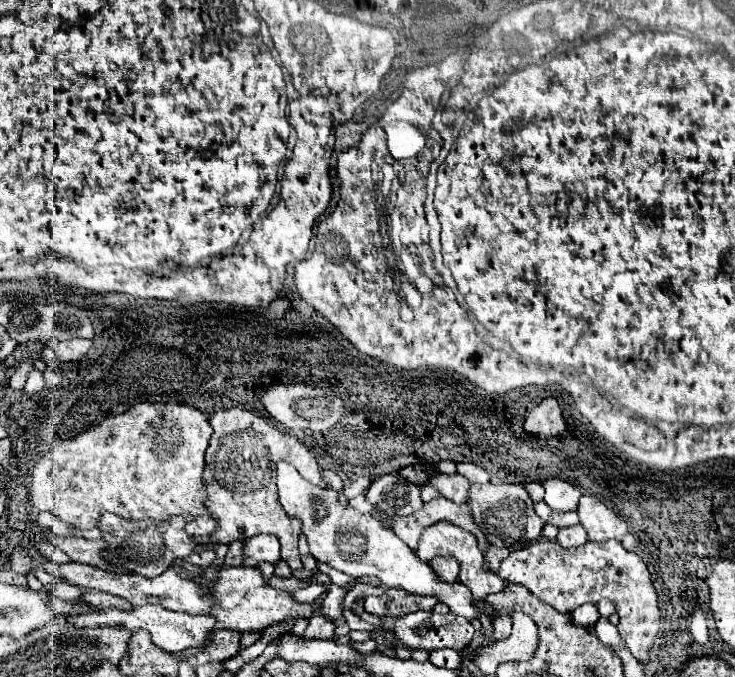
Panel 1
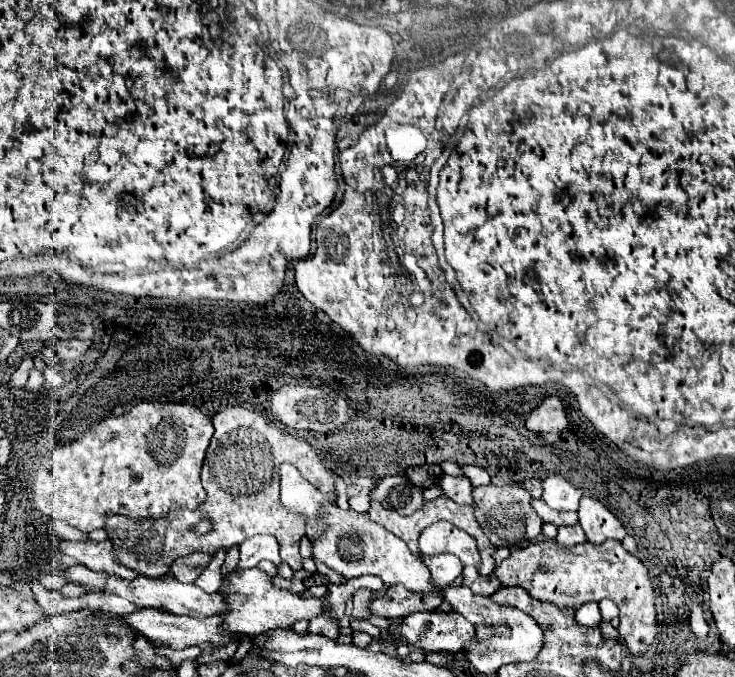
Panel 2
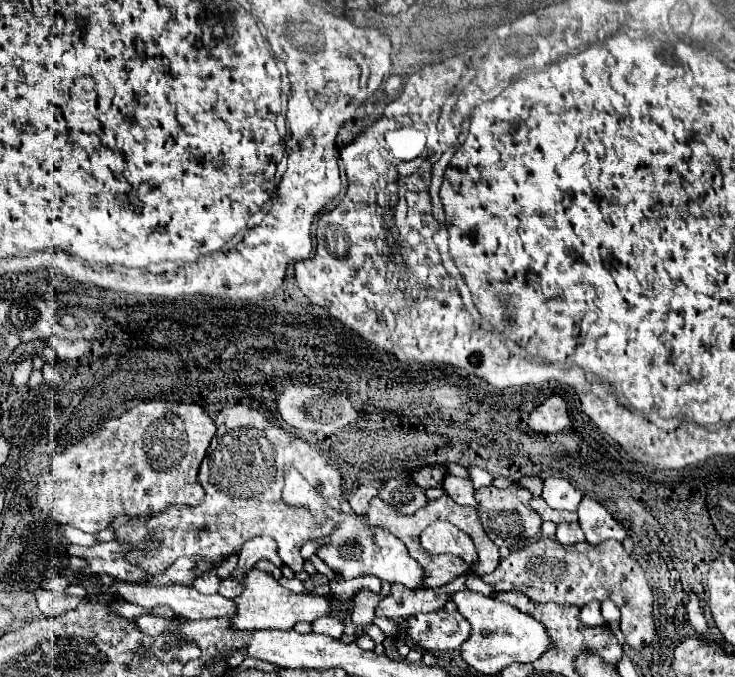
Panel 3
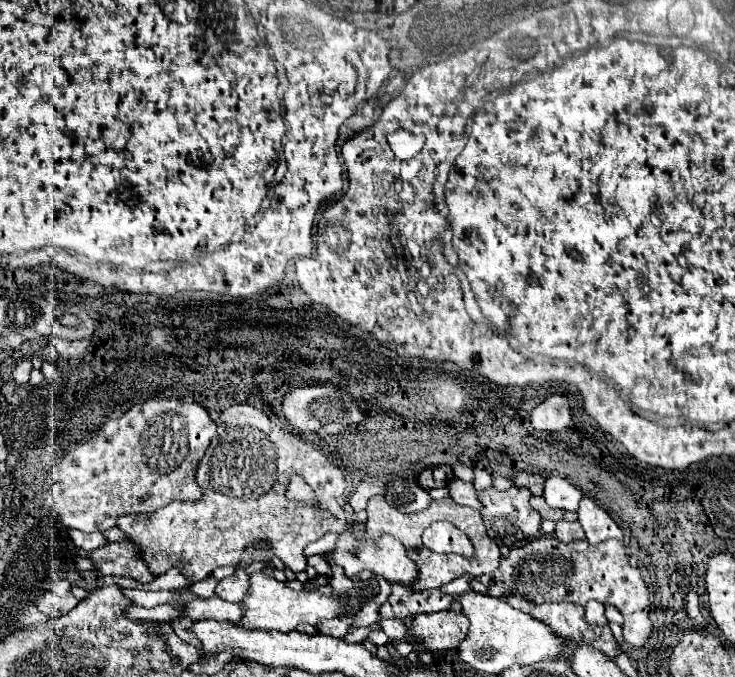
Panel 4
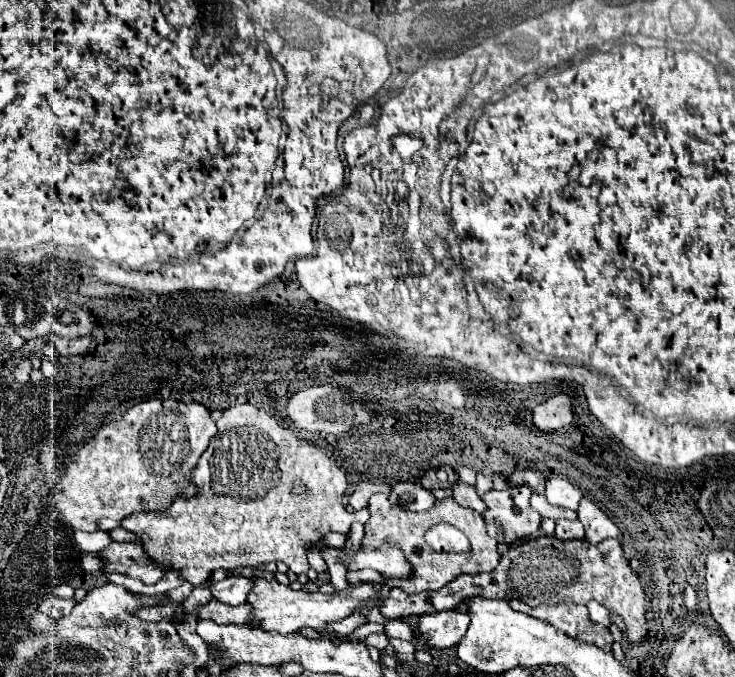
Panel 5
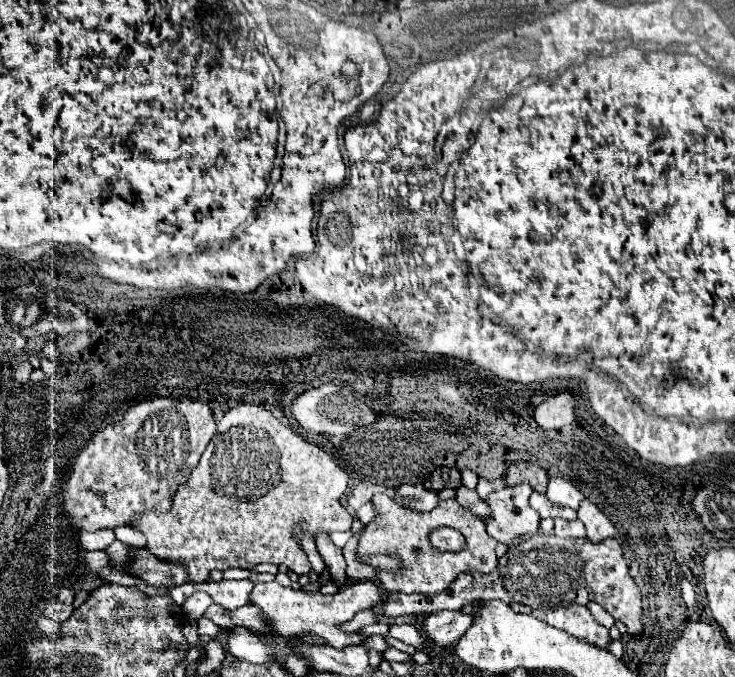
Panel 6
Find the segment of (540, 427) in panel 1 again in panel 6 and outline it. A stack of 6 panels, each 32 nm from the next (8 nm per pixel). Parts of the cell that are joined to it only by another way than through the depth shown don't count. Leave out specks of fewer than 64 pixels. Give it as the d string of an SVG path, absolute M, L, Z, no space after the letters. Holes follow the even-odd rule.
M564 392L564 394L556 394L556 396L548 398L546 402L542 402L540 406L536 406L536 410L534 410L536 424L546 430L560 430L560 428L572 424L572 420L574 420L572 400L574 398L568 392Z

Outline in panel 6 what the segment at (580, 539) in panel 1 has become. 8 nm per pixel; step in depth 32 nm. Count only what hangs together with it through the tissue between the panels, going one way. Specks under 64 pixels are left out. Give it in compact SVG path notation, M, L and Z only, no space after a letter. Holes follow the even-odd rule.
M554 520L554 534L560 538L584 538L586 530L580 520Z

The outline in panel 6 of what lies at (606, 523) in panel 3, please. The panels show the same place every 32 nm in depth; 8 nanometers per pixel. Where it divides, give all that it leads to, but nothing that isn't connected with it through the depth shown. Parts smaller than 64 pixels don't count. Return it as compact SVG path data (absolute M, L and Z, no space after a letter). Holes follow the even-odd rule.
M582 500L580 508L578 508L578 518L582 520L582 524L586 526L588 532L588 540L590 542L602 542L604 538L612 538L618 536L618 530L614 528L614 524L608 520L606 514L600 512L600 508L596 504L592 504L590 500Z

